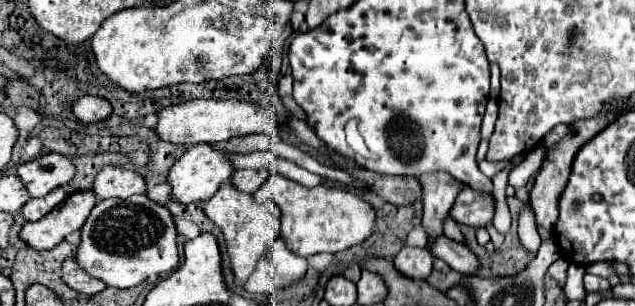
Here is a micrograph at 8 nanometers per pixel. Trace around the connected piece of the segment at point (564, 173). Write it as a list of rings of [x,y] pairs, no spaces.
[[[609,114],[609,118],[591,118],[591,120],[581,120],[581,122],[575,122],[573,124],[573,134],[563,138],[559,144],[555,144],[555,152],[549,154],[535,178],[535,186],[529,194],[529,202],[531,202],[531,208],[535,212],[535,222],[539,228],[551,232],[555,228],[555,222],[557,222],[557,198],[561,196],[561,190],[565,190],[567,186],[567,180],[569,180],[569,174],[571,174],[571,168],[573,168],[573,160],[577,156],[577,152],[581,150],[581,146],[585,146],[591,138],[595,138],[615,116]]]

